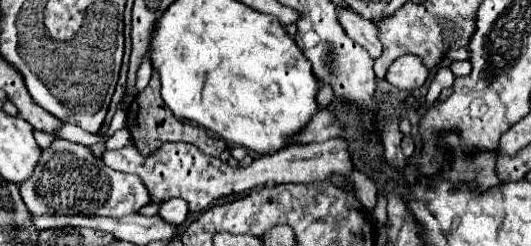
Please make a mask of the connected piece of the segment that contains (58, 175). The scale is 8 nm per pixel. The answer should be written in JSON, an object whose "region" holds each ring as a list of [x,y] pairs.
{"region":[[[55,139],[33,169],[33,177],[19,185],[25,205],[33,215],[111,215],[123,217],[137,213],[149,203],[149,193],[137,175],[113,171],[103,165],[89,147]]]}

